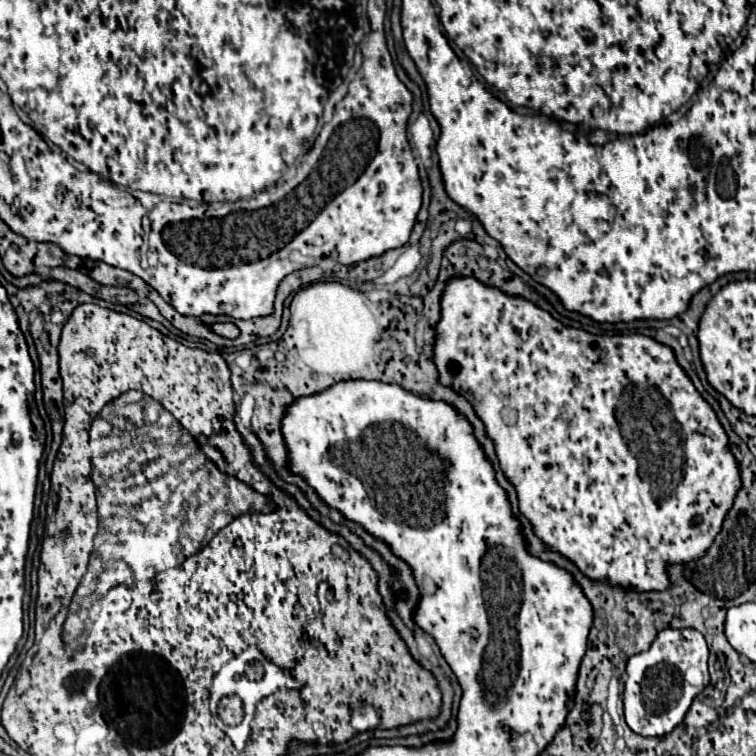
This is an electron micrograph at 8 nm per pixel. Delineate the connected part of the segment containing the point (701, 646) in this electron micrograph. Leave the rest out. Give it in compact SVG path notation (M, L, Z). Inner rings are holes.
M667 628L659 632L653 640L651 648L635 654L626 664L626 680L623 691L623 711L625 721L633 732L639 736L665 736L679 726L695 700L695 696L709 684L709 670L707 670L709 648L701 632L693 628L673 630ZM691 666L701 666L703 682L701 686L689 684L685 674Z

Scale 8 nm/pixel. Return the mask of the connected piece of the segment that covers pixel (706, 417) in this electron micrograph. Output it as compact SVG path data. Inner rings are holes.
M455 276L453 280L449 280L445 292L441 294L441 320L437 322L437 340L433 342L433 362L437 364L439 384L461 392L461 396L465 396L469 404L473 404L473 410L483 420L485 434L495 444L499 466L505 478L517 490L519 512L531 522L535 536L541 538L547 550L559 552L561 556L571 560L589 580L605 582L609 586L621 586L623 590L633 588L635 592L667 590L671 586L667 576L669 564L687 564L705 556L717 532L721 530L725 512L729 512L729 508L733 506L733 496L737 496L737 488L741 488L741 472L737 472L737 460L733 460L733 454L729 452L725 428L717 420L717 414L713 412L709 402L697 392L687 372L677 364L675 352L669 346L643 334L593 336L585 330L563 326L559 320L551 318L547 310L539 308L531 300L525 300L521 296L505 296L505 292L501 292L499 288L489 288L473 276ZM505 406L519 410L519 420L515 426L503 424L501 408ZM643 418L647 418L647 422L643 422L643 430L639 430L639 426L635 424L639 424L637 420ZM635 430L639 430L639 440L643 440L641 448L635 446L637 452L631 450L631 442L635 442Z

